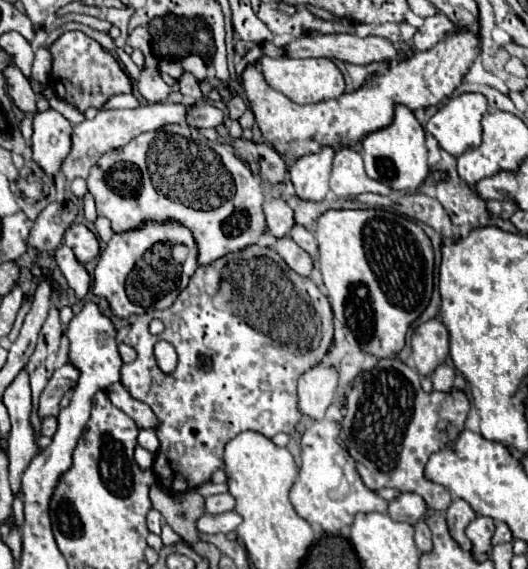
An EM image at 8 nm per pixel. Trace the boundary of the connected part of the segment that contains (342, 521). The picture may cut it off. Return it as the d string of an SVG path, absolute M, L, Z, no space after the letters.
M323 418L313 420L313 424L303 432L301 470L297 482L289 490L289 498L297 514L309 524L321 524L329 534L339 534L339 530L343 526L349 526L359 512L385 512L387 506L387 500L367 490L361 482L355 460L339 444L339 428L339 422Z

